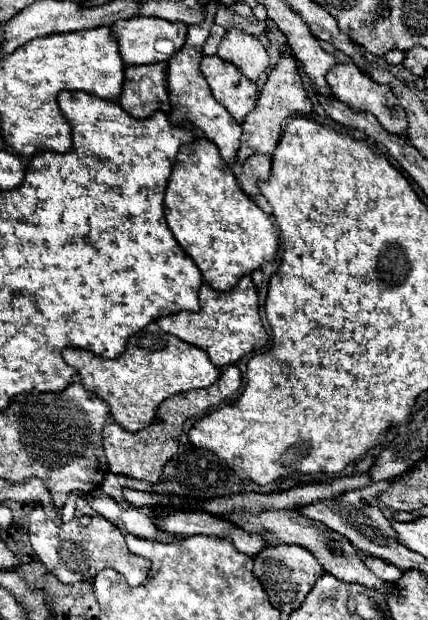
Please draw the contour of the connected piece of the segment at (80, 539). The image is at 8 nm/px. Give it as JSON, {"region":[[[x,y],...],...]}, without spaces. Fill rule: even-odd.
{"region":[[[80,497],[76,500],[75,517],[71,522],[63,522],[63,524],[55,524],[53,520],[49,520],[43,508],[39,506],[33,508],[33,512],[29,514],[29,540],[35,554],[47,566],[47,570],[55,574],[61,582],[69,582],[69,584],[91,580],[103,568],[113,568],[127,578],[129,586],[139,586],[141,582],[145,582],[151,566],[147,558],[131,554],[125,546],[125,538],[121,530],[115,528],[109,520],[103,520],[103,516],[99,516]],[[83,516],[90,518],[88,526],[81,526],[79,523],[79,518]]]}

